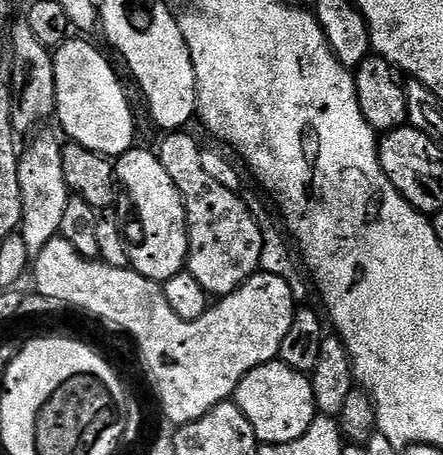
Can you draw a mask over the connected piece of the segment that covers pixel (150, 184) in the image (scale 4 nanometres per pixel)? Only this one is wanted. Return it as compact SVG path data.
M135 146L123 156L117 157L114 174L121 191L130 195L134 203L134 216L138 219L138 228L142 237L138 245L130 248L130 267L138 275L164 282L183 271L188 254L188 234L186 233L186 211L180 198L180 190L176 190L176 182L168 170L158 161L153 151L145 152L141 146Z

